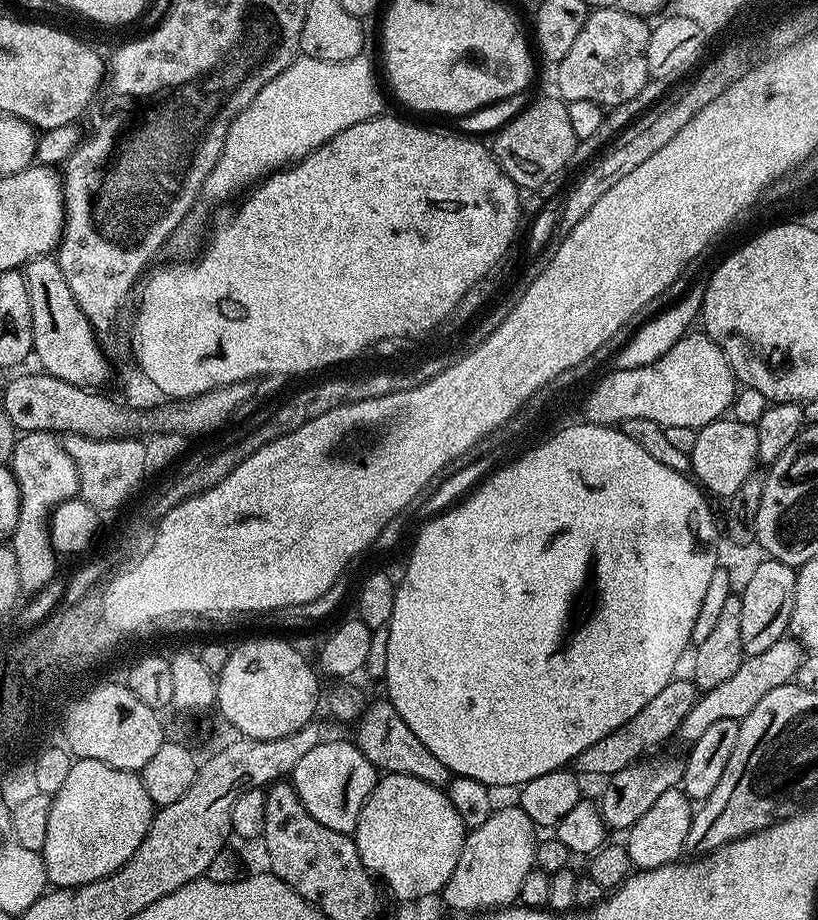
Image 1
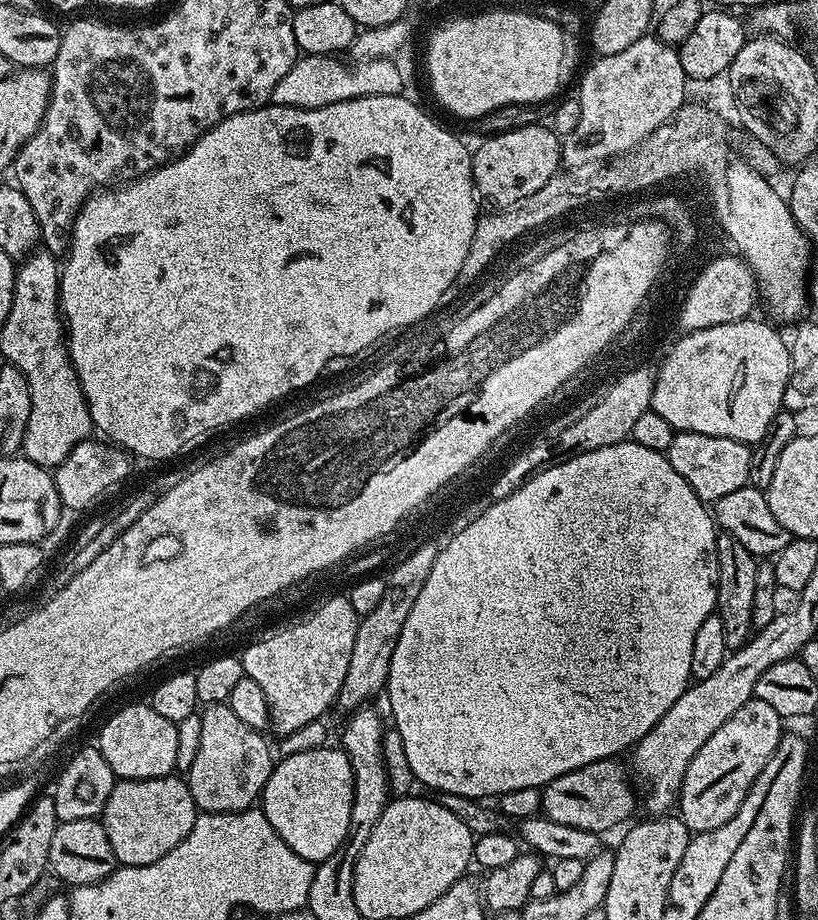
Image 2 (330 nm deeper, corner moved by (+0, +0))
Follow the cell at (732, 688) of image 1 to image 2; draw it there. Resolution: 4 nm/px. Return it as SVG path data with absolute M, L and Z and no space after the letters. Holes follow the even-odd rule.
M616 758L590 762L578 770L570 770L570 774L554 778L554 782L544 785L540 793L543 815L554 822L562 822L562 826L578 826L578 830L590 830L597 834L605 834L604 832L610 831L611 828L618 827L638 808L633 785L624 784L626 768L625 765L623 768L620 762Z

